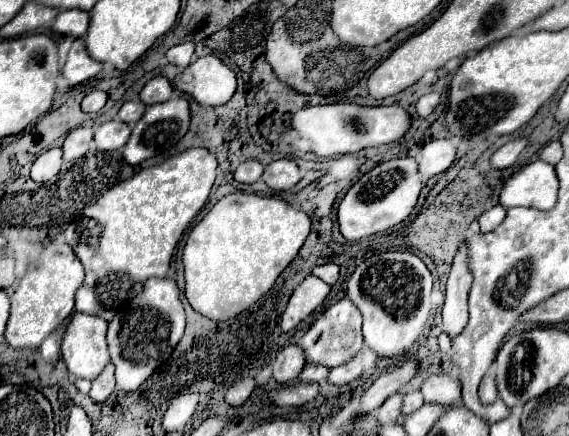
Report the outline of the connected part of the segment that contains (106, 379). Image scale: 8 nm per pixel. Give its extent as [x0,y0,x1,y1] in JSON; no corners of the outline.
[89,364,115,402]

